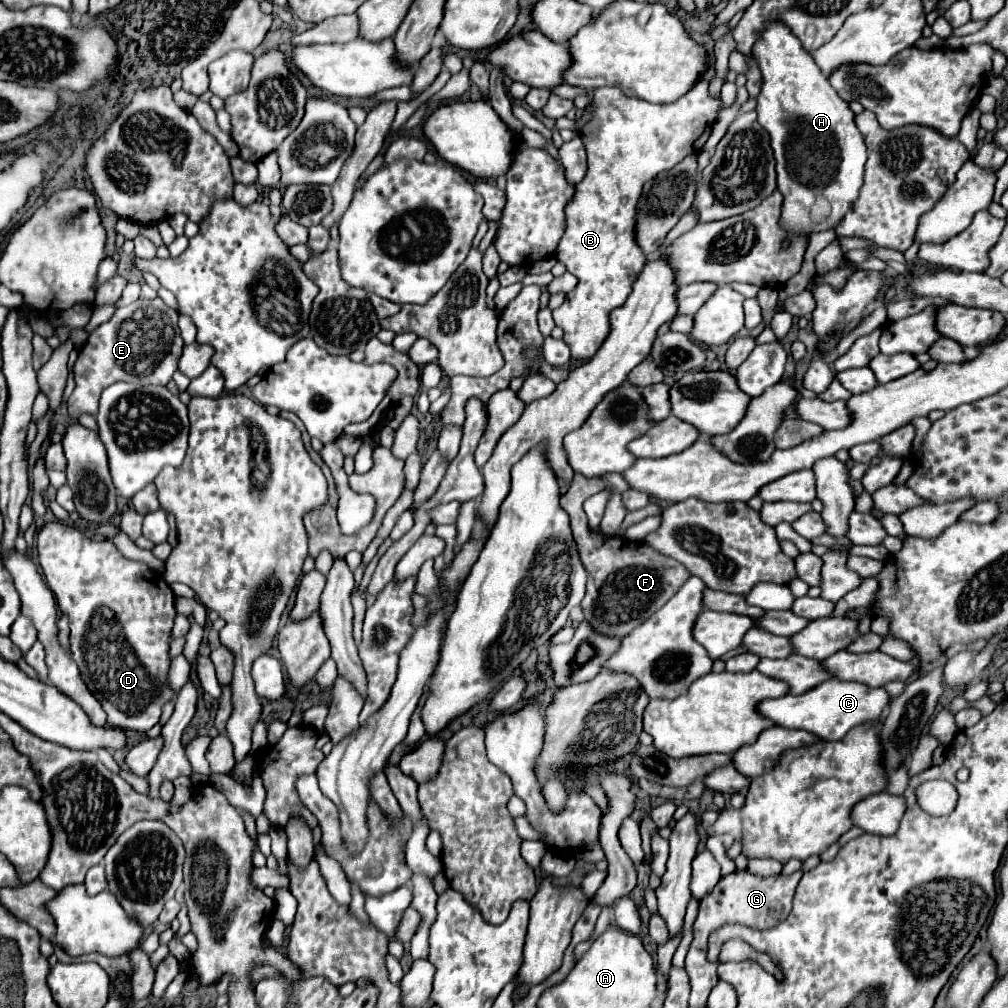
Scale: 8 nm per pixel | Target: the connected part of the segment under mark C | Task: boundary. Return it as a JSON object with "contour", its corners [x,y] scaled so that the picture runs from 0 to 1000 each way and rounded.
{"contour":[[[823,673],[792,690],[780,688],[776,692],[756,694],[752,698],[752,708],[778,722],[794,722],[815,734],[833,734],[845,720],[871,714],[881,694],[883,690],[877,683],[861,683],[853,677],[831,677],[829,673]]]}

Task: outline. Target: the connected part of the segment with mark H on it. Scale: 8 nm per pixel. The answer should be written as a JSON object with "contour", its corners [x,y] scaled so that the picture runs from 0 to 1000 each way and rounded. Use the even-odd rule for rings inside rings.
{"contour":[[[764,22],[754,42],[748,44],[748,60],[756,71],[756,87],[752,95],[752,121],[762,129],[766,139],[766,149],[770,157],[772,171],[772,188],[778,194],[774,222],[780,232],[788,234],[804,234],[806,230],[817,230],[829,226],[835,216],[845,208],[845,202],[851,198],[853,187],[857,183],[857,167],[859,167],[859,141],[847,121],[847,111],[843,105],[827,91],[821,77],[812,69],[806,62],[808,58],[790,42],[788,34],[774,22]],[[812,196],[817,196],[823,202],[823,214],[819,214],[813,222],[804,218],[804,208]]]}

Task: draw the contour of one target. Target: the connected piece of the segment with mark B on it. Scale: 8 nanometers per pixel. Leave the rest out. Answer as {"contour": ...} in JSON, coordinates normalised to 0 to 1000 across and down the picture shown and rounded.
{"contour":[[[694,77],[685,91],[665,103],[643,103],[633,97],[623,97],[609,87],[593,87],[589,91],[589,115],[575,129],[583,153],[583,171],[579,179],[571,185],[571,192],[562,204],[563,226],[552,248],[552,258],[573,276],[573,284],[562,294],[560,302],[548,310],[552,323],[560,327],[560,337],[565,343],[567,355],[585,357],[587,351],[593,349],[593,343],[597,343],[601,331],[605,329],[605,308],[621,300],[629,276],[637,270],[641,262],[641,252],[633,248],[631,240],[631,202],[635,198],[639,181],[659,169],[665,169],[677,157],[690,151],[692,139],[696,149],[702,135],[706,133],[706,125],[714,109],[716,99],[704,95],[700,77]]]}

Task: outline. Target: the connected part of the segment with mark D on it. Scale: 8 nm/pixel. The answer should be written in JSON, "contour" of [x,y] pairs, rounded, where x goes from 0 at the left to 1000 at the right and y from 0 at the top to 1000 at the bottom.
{"contour":[[[48,518],[42,522],[42,526],[38,528],[38,536],[36,536],[36,542],[38,542],[38,556],[40,556],[40,562],[42,562],[42,567],[44,567],[44,573],[46,573],[46,579],[48,583],[54,587],[56,591],[56,597],[60,597],[60,607],[65,609],[69,613],[69,647],[71,647],[71,653],[81,669],[81,675],[83,679],[87,681],[87,685],[93,688],[93,692],[101,698],[103,706],[107,708],[107,720],[109,722],[117,722],[117,724],[135,724],[135,726],[145,726],[149,724],[153,718],[157,718],[159,710],[161,710],[161,702],[165,696],[173,694],[175,692],[175,687],[173,685],[167,685],[167,661],[169,661],[169,651],[167,651],[167,645],[169,645],[169,637],[171,637],[171,621],[173,621],[173,611],[175,611],[175,603],[173,603],[173,587],[169,585],[169,581],[163,577],[161,569],[149,565],[145,560],[141,558],[131,558],[131,556],[125,556],[111,538],[107,536],[101,536],[101,538],[91,538],[89,534],[85,534],[79,526],[71,524],[71,522],[65,522],[62,518]]]}

